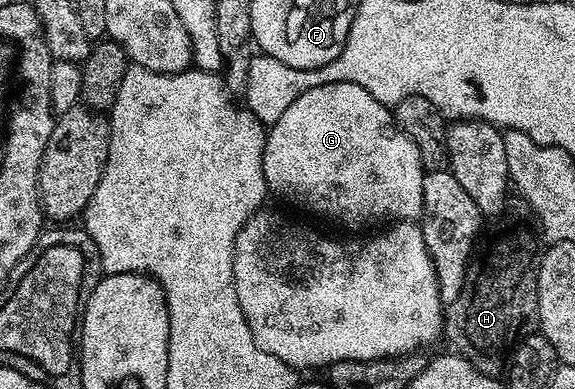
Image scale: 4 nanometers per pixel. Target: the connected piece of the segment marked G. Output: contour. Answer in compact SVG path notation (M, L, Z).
M335 81L318 87L310 87L310 91L298 95L298 99L294 99L294 103L290 103L290 107L286 107L286 111L282 111L280 118L267 130L264 138L263 167L266 183L273 194L277 193L280 197L289 197L290 200L305 205L310 212L321 213L324 217L333 217L334 220L341 221L344 225L372 225L375 221L384 221L380 223L412 221L419 218L424 212L422 179L426 170L420 158L418 147L400 130L393 110L389 106L383 105L378 99L374 99L374 95L370 95L370 91L366 91L358 83Z

